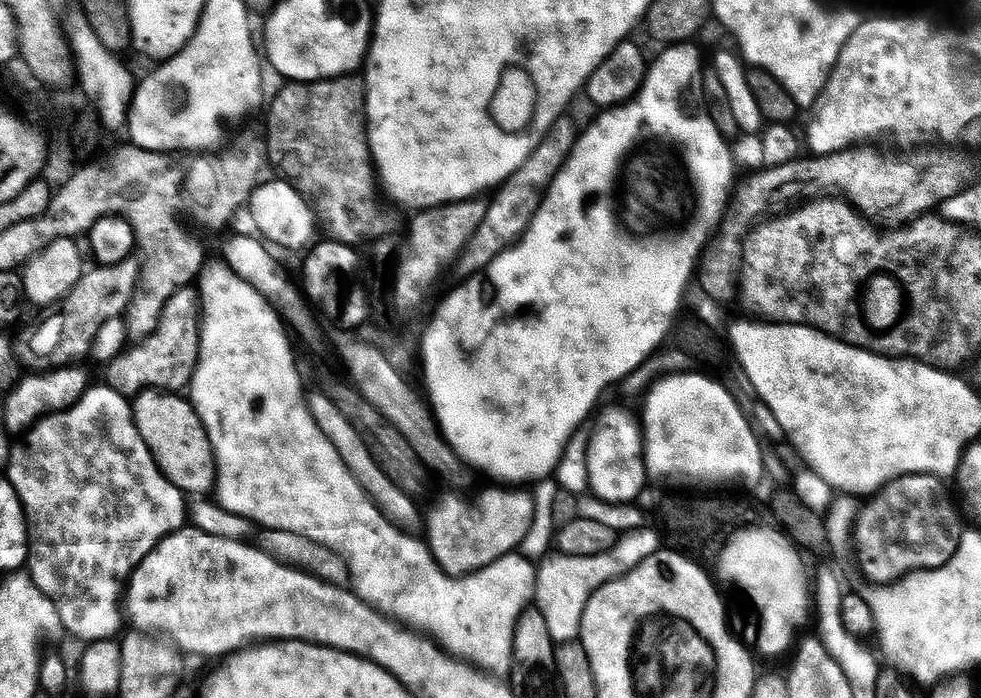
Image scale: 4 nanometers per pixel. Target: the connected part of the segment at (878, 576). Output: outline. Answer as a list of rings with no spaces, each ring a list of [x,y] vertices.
[[[903,476],[863,505],[854,531],[854,547],[860,554],[861,568],[875,585],[895,583],[913,572],[941,568],[954,558],[962,527],[956,504],[944,484],[947,483],[938,476]]]

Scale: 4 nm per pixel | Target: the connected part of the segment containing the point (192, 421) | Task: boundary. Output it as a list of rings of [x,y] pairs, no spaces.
[[[149,390],[135,397],[134,411],[138,430],[166,479],[189,497],[207,497],[216,486],[216,455],[206,426],[191,399],[180,394]]]

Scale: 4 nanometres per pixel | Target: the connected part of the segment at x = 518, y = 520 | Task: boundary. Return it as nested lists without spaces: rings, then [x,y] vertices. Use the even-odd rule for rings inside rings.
[[[500,490],[504,492],[484,492],[477,498],[476,504],[467,504],[464,500],[452,496],[444,500],[432,512],[432,517],[427,517],[426,543],[432,557],[438,566],[448,576],[473,576],[482,571],[486,566],[498,562],[504,556],[511,556],[523,545],[524,539],[535,521],[535,502],[533,493],[528,490]]]

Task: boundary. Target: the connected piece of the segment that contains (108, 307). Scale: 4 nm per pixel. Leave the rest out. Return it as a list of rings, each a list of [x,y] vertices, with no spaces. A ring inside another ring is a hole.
[[[133,258],[114,266],[96,266],[85,271],[78,286],[69,296],[60,301],[56,312],[48,321],[36,328],[38,336],[32,332],[28,348],[40,360],[48,360],[55,352],[64,352],[65,361],[76,362],[79,356],[88,356],[93,351],[98,332],[106,322],[119,320],[131,306],[132,296],[141,283],[141,261]]]

